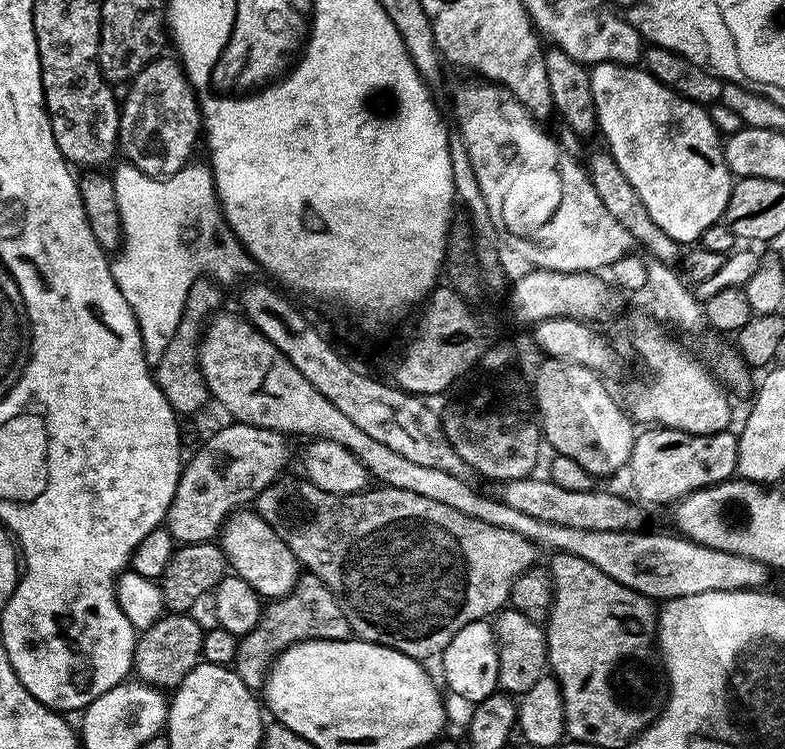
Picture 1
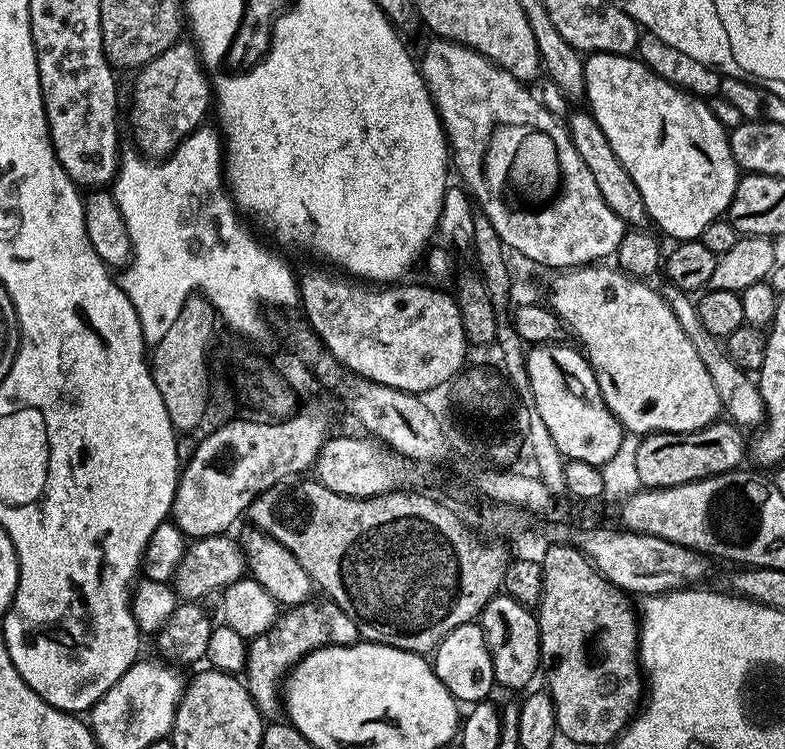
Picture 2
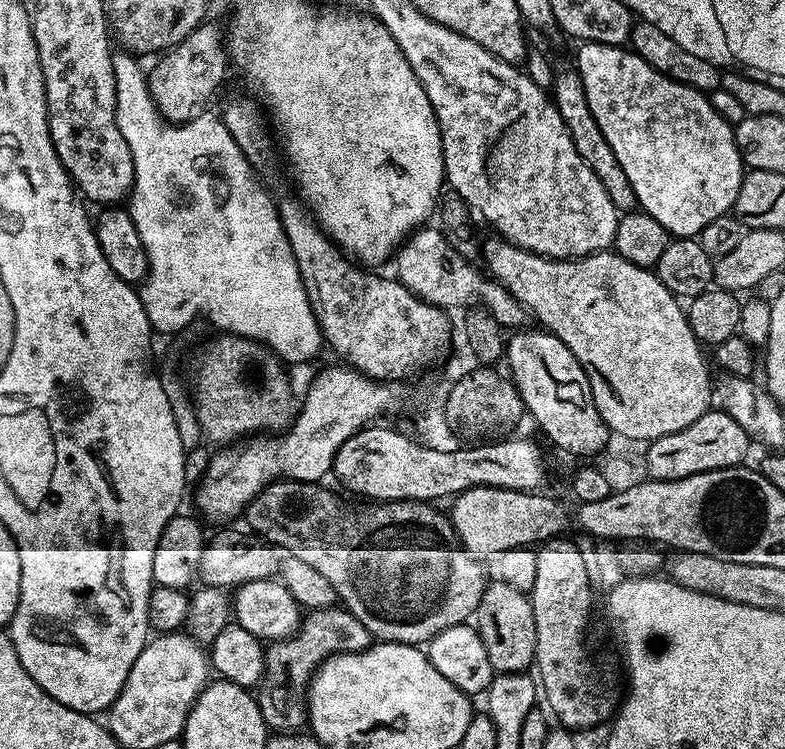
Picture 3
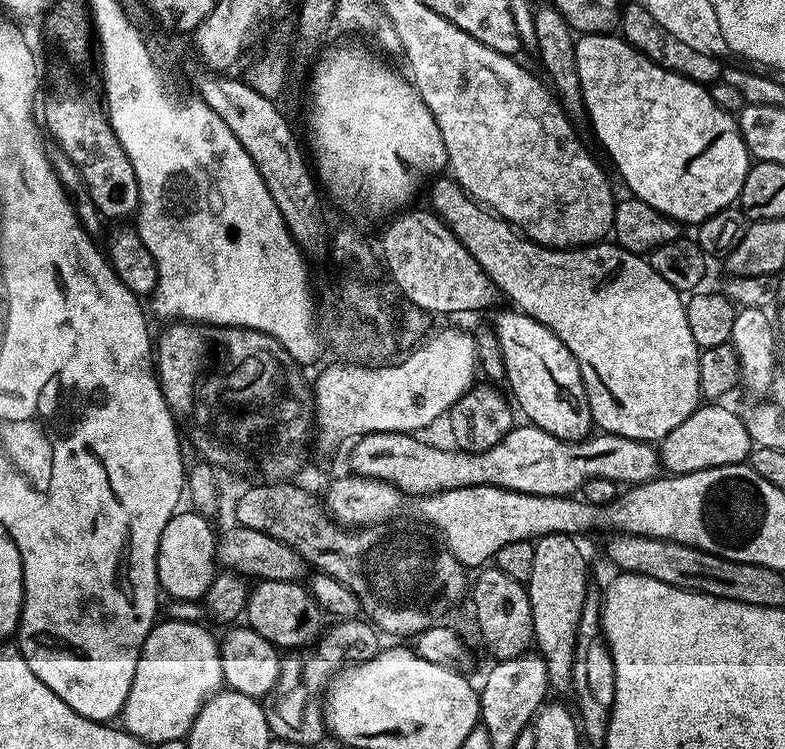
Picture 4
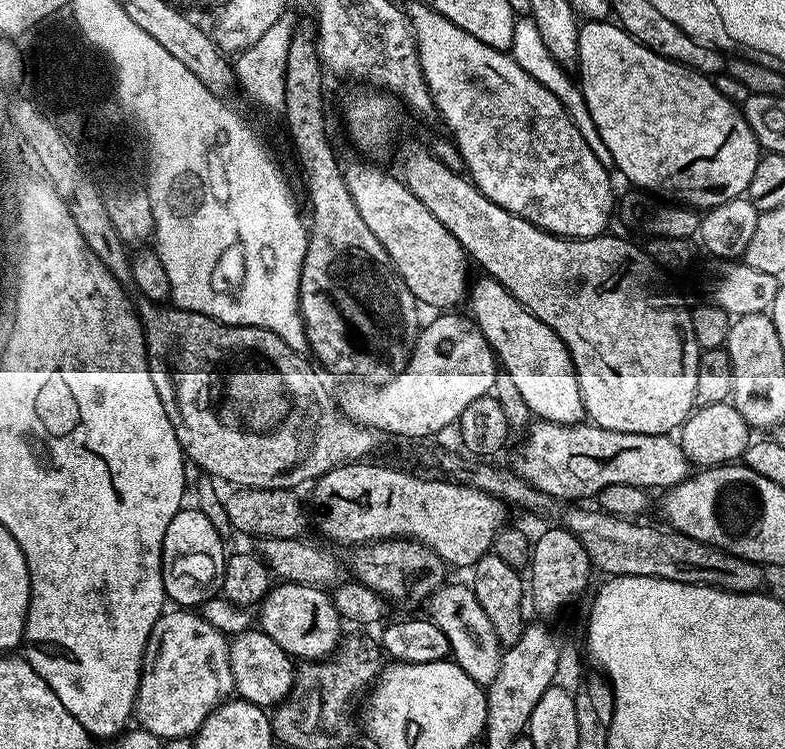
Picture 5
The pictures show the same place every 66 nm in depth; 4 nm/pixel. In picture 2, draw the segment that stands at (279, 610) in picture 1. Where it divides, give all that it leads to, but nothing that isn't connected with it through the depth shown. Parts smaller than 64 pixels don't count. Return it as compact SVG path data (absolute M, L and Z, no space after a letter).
M313 598L307 604L289 607L287 612L269 632L251 637L248 647L246 669L248 693L252 695L252 701L255 702L260 715L268 722L275 721L279 717L276 716L279 712L281 715L282 681L291 673L295 665L319 648L350 646L361 639L356 623L327 598Z

